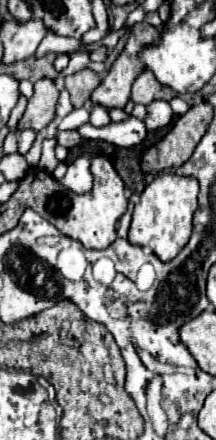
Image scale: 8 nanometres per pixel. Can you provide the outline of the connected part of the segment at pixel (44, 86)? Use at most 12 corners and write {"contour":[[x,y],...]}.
{"contour":[[50,78],[34,84],[34,96],[18,130],[46,128],[56,116],[58,90]]}

